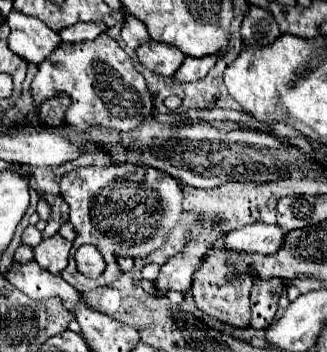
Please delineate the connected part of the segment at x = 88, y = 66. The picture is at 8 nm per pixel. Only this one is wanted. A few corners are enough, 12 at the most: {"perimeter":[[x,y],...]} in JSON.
{"perimeter":[[105,33],[61,43],[31,83],[35,105],[71,97],[69,137],[131,131],[153,113],[143,75]]}

